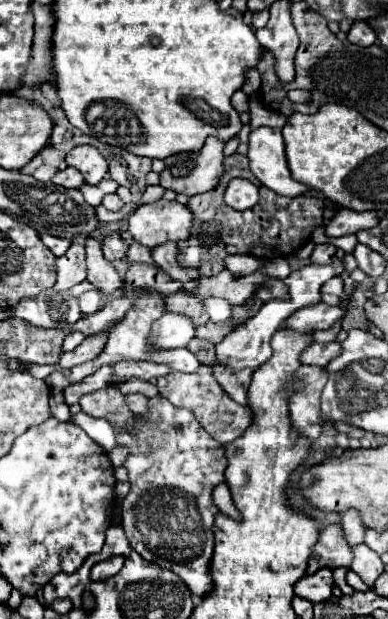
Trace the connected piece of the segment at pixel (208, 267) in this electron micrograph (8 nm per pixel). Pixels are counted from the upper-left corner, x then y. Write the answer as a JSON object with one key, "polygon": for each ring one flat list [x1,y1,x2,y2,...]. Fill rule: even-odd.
{"polygon":[[242,154,228,156,226,172,218,188,190,198,188,208,194,212,192,234,188,240,178,242,178,248,196,246,200,250,200,256,202,256,200,260,202,264,198,266,200,276,216,276,218,272,222,272,224,254,254,254,258,258,294,254,302,244,310,240,312,230,322,224,322,212,324,212,324,204,320,198,306,198,306,196,288,198,288,196,270,192,270,188,262,188,262,184,258,184,258,180,254,180,254,176,250,174,248,158],[232,178,252,180,260,188,260,200,254,208,238,212,224,204,224,190]]}

